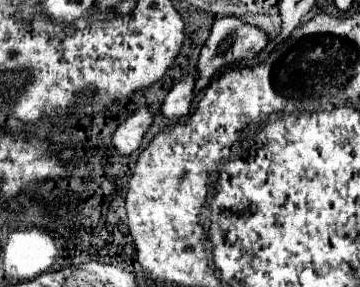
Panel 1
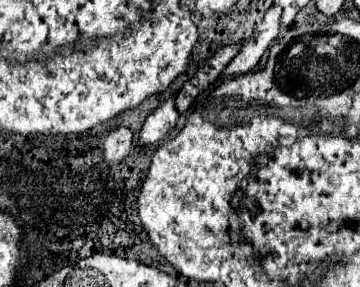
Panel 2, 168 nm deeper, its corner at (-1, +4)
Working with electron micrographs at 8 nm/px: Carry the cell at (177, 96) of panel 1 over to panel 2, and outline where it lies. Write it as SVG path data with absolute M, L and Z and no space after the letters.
M169 97L145 119L143 129L139 133L141 145L163 141L175 129L177 119L179 119L179 111L175 107L175 97Z

